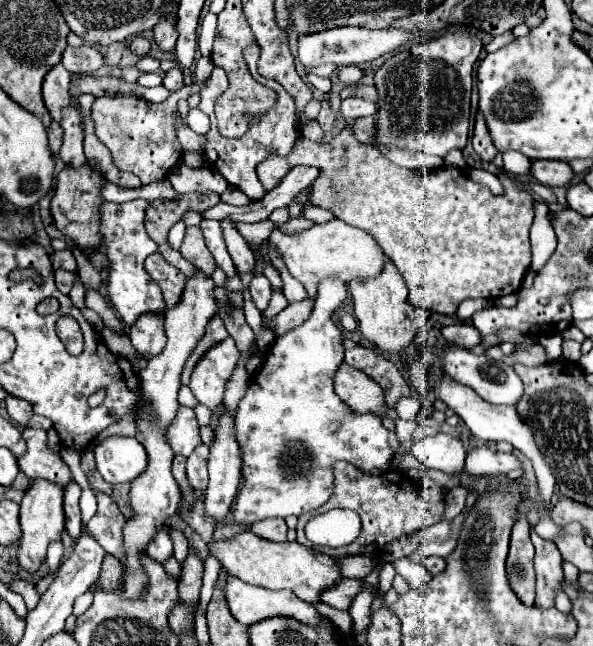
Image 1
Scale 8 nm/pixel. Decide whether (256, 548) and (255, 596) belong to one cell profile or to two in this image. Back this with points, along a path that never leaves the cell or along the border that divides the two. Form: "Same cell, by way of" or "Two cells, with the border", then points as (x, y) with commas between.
Two cells, with the border (229, 574), (235, 575), (244, 583), (249, 583), (250, 585), (275, 590), (289, 589), (299, 599), (311, 604)

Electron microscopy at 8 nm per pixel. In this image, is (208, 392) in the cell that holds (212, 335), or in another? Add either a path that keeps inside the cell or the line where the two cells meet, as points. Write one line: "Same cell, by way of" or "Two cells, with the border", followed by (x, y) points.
Two cells, with the border (188, 386), (195, 364), (202, 358), (202, 355), (210, 347), (213, 347), (216, 343), (223, 341), (229, 336)

